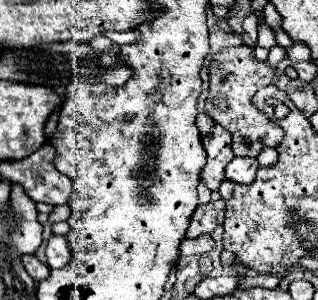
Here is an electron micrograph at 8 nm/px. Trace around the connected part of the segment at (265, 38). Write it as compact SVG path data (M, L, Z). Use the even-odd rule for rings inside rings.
M261 22L261 26L259 26L259 40L257 40L257 44L261 48L267 48L267 50L271 50L275 46L275 34L265 22Z

